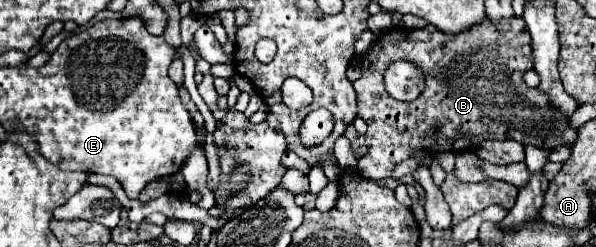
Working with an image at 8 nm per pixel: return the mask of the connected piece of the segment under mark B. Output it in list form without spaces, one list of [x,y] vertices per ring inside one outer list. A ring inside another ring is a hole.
[[[485,18],[477,26],[471,26],[469,30],[463,30],[459,34],[439,32],[431,24],[421,30],[385,32],[363,56],[363,76],[353,84],[357,92],[359,118],[363,118],[369,126],[365,134],[365,144],[369,152],[357,164],[359,174],[373,180],[389,178],[393,168],[399,162],[411,158],[417,150],[427,150],[431,154],[439,154],[445,150],[463,152],[475,150],[475,146],[479,146],[483,140],[515,140],[523,146],[533,144],[537,148],[549,150],[559,146],[573,146],[573,140],[577,140],[577,128],[569,124],[567,116],[561,116],[561,112],[553,110],[553,104],[549,104],[549,96],[545,96],[545,92],[537,92],[537,88],[529,88],[525,84],[523,74],[527,70],[533,70],[533,52],[523,18],[501,20],[501,24],[493,24],[493,20]],[[395,60],[411,60],[425,74],[427,88],[413,102],[393,100],[385,92],[383,74],[385,68]]]

